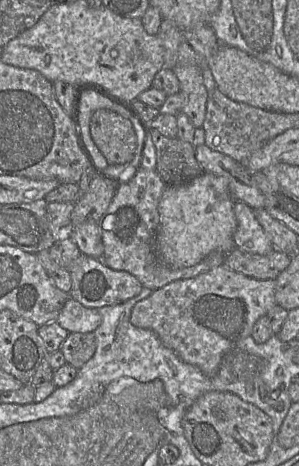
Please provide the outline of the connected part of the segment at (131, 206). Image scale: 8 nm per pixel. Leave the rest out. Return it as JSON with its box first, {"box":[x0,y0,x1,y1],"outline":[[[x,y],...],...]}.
{"box":[97,168,234,291],"outline":[[[139,168],[132,179],[118,183],[110,205],[97,222],[104,246],[102,262],[113,270],[129,272],[143,287],[152,291],[175,280],[193,278],[221,266],[234,247],[233,238],[226,249],[213,251],[198,264],[186,268],[173,269],[161,263],[156,257],[158,203],[166,186],[156,170]]]}

